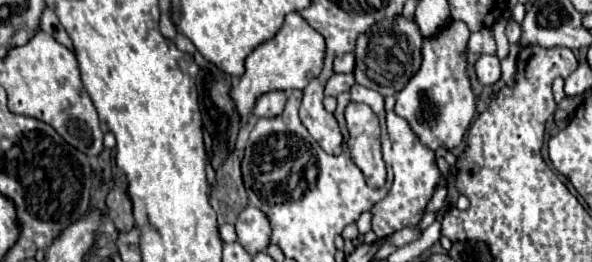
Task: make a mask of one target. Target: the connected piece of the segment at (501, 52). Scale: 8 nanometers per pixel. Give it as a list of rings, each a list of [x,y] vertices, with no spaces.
[[[497,20],[492,28],[494,30],[494,40],[496,40],[496,56],[500,60],[504,60],[508,56],[508,38],[505,34],[506,21],[502,20],[500,23]]]

